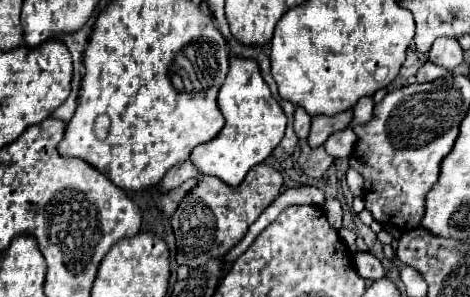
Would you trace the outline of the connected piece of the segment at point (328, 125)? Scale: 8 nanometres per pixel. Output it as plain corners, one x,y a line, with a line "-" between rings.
347,109
343,113
337,113
333,117
329,115
315,115
313,117
313,125
311,125
311,133
307,137
311,147
319,147
325,143
325,139
341,129
347,129
349,123
353,121
353,109

